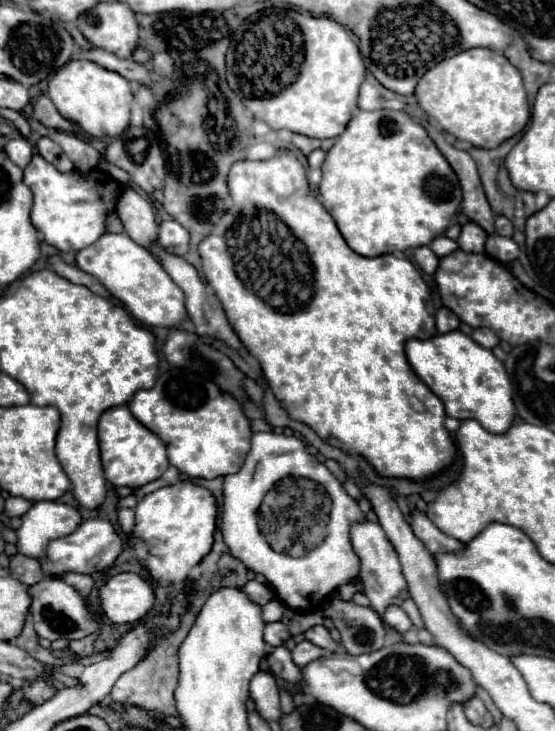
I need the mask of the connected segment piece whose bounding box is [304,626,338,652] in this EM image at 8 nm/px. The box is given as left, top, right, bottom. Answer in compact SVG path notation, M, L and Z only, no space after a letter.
M312 626L312 628L308 628L306 632L304 632L304 636L306 636L306 640L310 640L312 644L316 644L316 646L320 646L320 648L326 648L326 650L330 650L330 652L334 652L336 650L336 642L330 638L330 634L328 634L328 630L324 628L324 626Z

